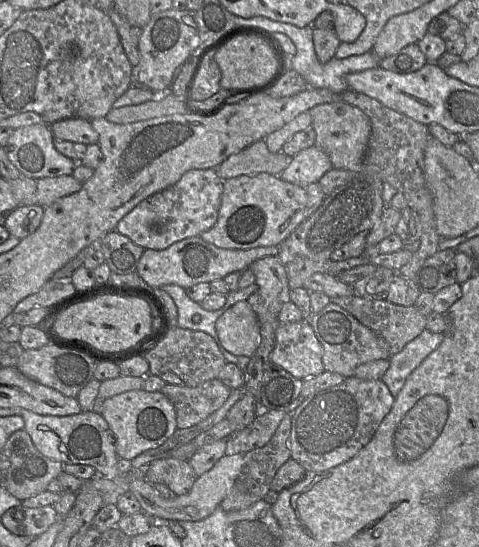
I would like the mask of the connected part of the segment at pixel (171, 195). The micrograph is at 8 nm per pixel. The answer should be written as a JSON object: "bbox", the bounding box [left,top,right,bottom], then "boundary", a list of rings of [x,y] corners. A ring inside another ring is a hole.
{"bbox":[116,168,223,250],"boundary":[[[215,168],[192,169],[173,185],[138,203],[116,225],[116,231],[144,249],[162,250],[185,238],[200,236],[213,227],[223,193],[223,180]]]}

